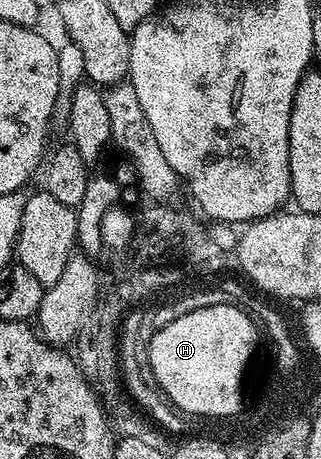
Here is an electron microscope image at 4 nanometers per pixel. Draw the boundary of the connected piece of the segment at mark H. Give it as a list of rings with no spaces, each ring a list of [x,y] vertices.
[[[214,304],[180,316],[157,331],[149,344],[149,366],[177,409],[208,410],[208,420],[236,410],[236,402],[246,389],[244,373],[256,350],[255,325],[247,309]]]

